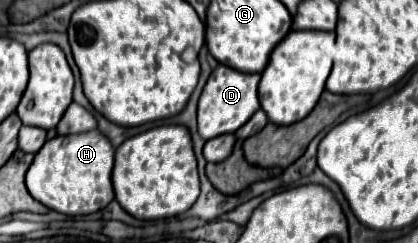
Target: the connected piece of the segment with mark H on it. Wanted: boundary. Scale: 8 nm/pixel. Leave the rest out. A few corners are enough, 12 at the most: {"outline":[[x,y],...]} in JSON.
{"outline":[[99,130],[55,136],[27,190],[67,216],[113,200],[115,148]]}

